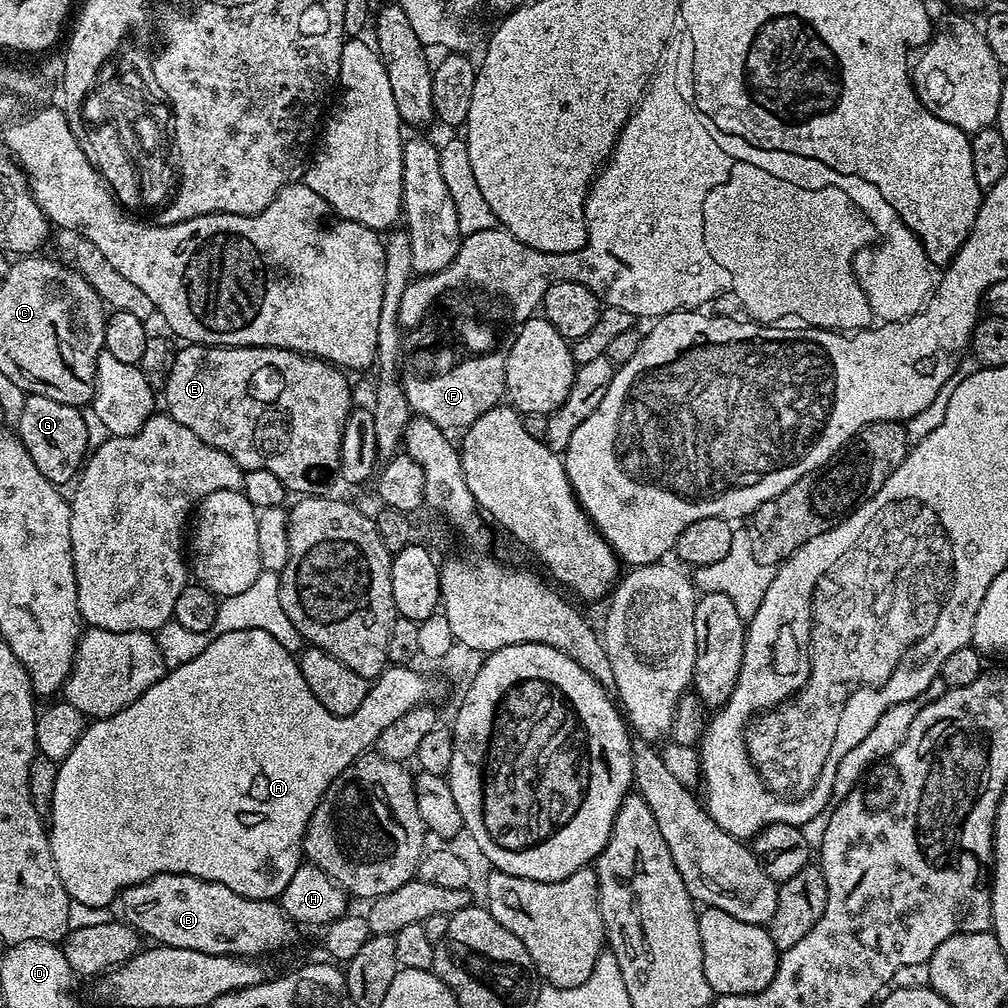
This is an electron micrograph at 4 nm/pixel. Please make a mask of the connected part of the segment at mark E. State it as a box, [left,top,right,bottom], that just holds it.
[162,344,352,494]

